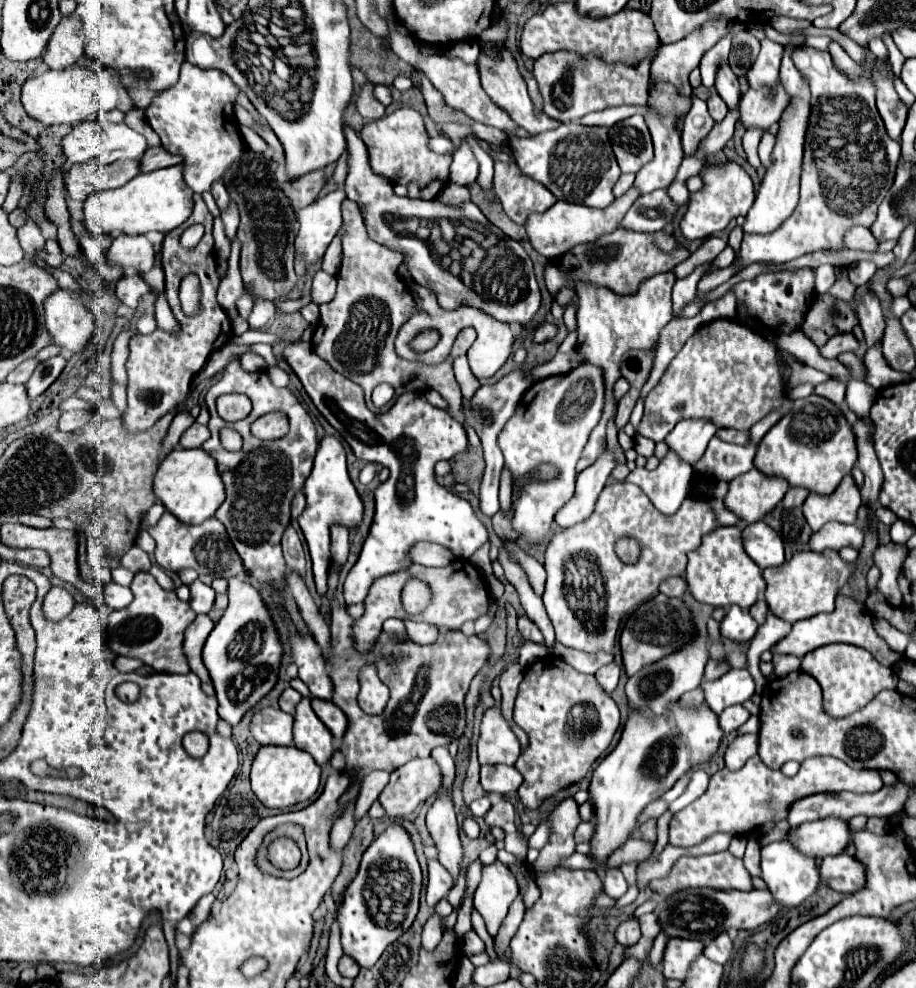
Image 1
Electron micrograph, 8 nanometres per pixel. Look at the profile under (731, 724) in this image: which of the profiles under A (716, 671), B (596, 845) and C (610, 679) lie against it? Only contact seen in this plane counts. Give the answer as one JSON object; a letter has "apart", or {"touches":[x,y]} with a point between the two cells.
{"A":"apart","B":{"touches":[720,725]},"C":"apart"}

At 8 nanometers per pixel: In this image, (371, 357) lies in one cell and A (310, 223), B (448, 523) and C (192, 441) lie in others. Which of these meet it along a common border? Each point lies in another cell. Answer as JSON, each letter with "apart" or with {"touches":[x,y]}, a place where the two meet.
{"A":{"touches":[341,211]},"B":{"touches":[340,374]},"C":"apart"}

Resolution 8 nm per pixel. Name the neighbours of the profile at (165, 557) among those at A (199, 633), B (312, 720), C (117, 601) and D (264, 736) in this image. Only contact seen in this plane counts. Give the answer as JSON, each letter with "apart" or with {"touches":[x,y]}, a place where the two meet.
{"A":"apart","B":"apart","C":"apart","D":"apart"}

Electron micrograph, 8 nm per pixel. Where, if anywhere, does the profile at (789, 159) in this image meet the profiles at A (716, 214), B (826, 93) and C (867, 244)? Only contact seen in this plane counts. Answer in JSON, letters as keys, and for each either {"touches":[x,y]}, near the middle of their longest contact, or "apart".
{"A":{"touches":[751,205]},"B":{"touches":[803,147]},"C":"apart"}

